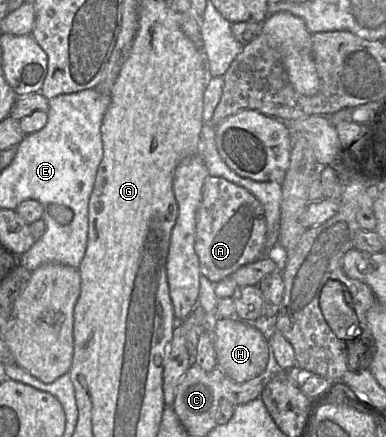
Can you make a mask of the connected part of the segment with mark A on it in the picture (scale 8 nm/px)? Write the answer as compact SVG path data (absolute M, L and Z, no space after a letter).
M208 176L196 213L195 251L201 274L216 284L265 255L266 217L258 199L224 178Z

